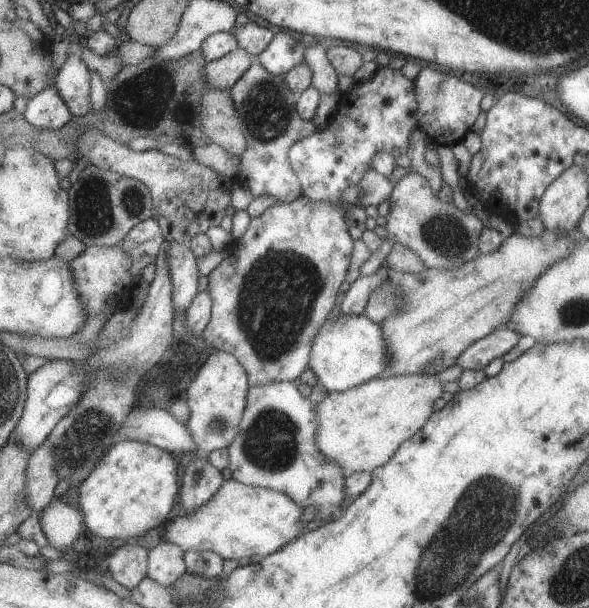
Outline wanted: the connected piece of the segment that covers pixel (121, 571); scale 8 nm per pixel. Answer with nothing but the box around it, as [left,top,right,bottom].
[107,543,150,590]

